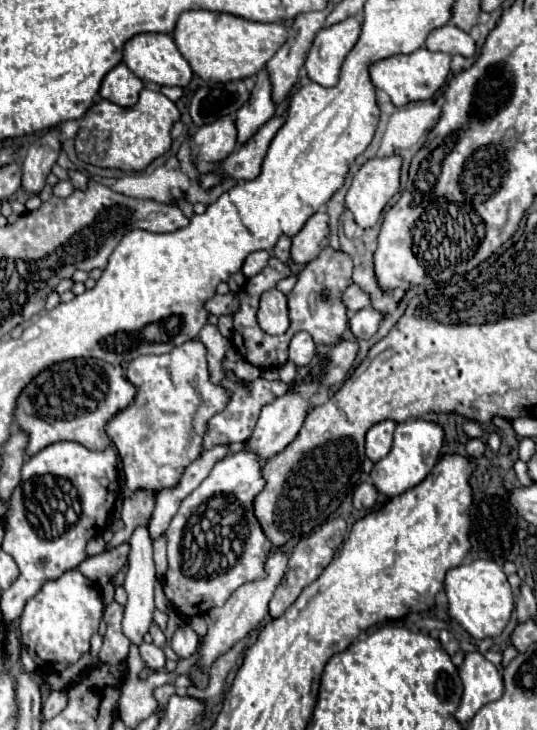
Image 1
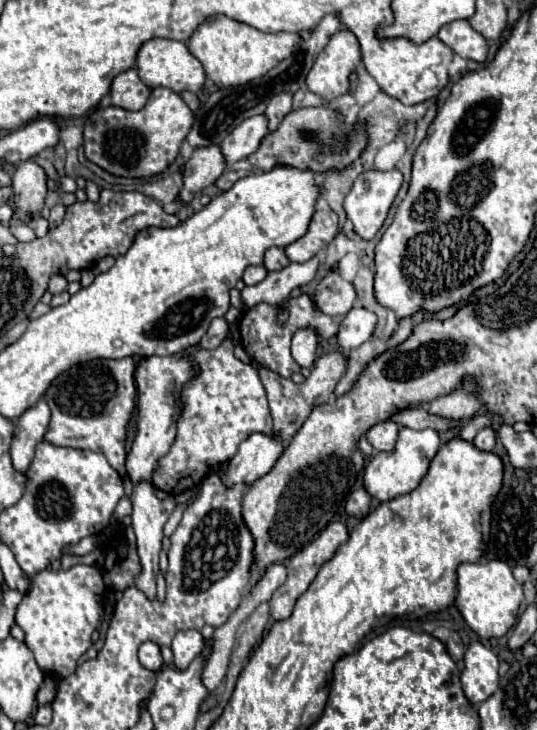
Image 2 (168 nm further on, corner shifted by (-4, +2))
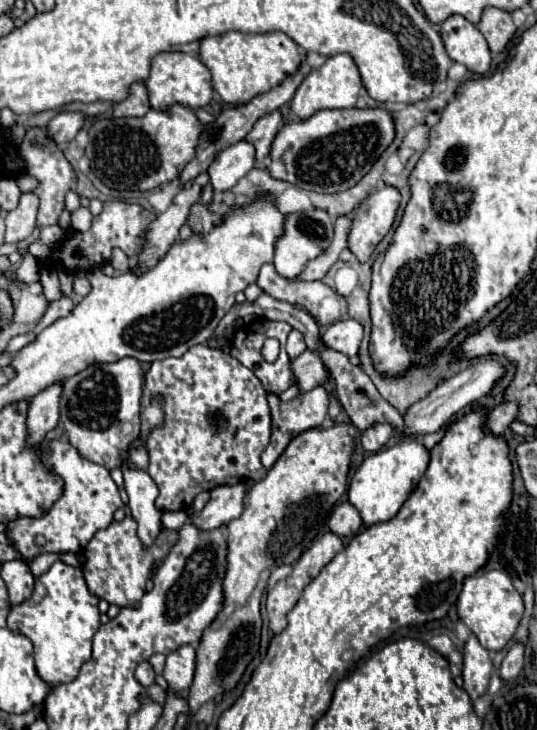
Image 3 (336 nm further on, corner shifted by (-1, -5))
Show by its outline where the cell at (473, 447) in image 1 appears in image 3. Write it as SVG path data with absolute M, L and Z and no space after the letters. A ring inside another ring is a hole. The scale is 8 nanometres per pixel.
M501 403L487 415L483 429L491 435L503 435L509 423L515 421L515 413L517 413L517 403Z

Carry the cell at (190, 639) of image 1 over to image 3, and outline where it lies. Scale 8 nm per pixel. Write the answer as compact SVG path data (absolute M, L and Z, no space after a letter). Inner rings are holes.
M183 645L167 655L163 677L167 679L173 691L183 691L193 683L195 673L195 649L191 645Z

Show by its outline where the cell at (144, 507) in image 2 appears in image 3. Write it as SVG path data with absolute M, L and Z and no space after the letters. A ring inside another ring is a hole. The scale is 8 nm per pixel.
M123 463L121 469L125 477L125 491L129 495L127 505L133 519L137 521L137 535L143 547L151 547L163 529L161 511L155 507L155 499L159 493L157 485L147 471L129 469L127 463Z

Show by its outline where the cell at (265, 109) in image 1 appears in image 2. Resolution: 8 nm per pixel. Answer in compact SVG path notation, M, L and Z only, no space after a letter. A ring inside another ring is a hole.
M252 116L250 120L244 120L222 140L220 150L226 160L226 164L234 164L240 160L246 160L250 154L254 154L262 142L262 138L268 134L266 128L266 116Z

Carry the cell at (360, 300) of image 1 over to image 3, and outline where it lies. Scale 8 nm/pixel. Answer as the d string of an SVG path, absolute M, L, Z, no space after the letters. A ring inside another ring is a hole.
M265 263L259 271L257 285L275 299L295 303L315 317L319 325L331 325L345 317L347 299L321 281L291 281L275 271L273 263Z

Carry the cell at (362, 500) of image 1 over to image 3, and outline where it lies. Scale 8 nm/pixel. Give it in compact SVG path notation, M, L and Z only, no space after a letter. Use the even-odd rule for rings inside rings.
M349 501L339 503L329 519L329 529L341 537L357 535L361 531L361 525L363 525L361 515Z

